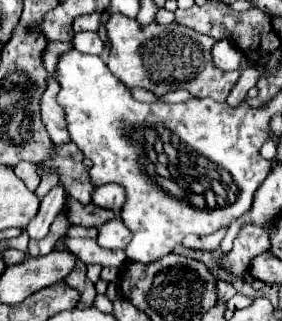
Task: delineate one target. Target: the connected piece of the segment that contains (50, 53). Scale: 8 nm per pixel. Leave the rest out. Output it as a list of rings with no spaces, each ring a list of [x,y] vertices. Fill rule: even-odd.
[[[50,41],[50,43],[46,45],[46,49],[44,49],[44,53],[42,53],[42,63],[44,63],[44,69],[46,69],[48,73],[54,73],[54,69],[56,69],[56,57],[58,57],[58,53],[64,51],[64,49],[70,49],[70,45],[68,45],[68,43],[60,43],[60,41]]]

